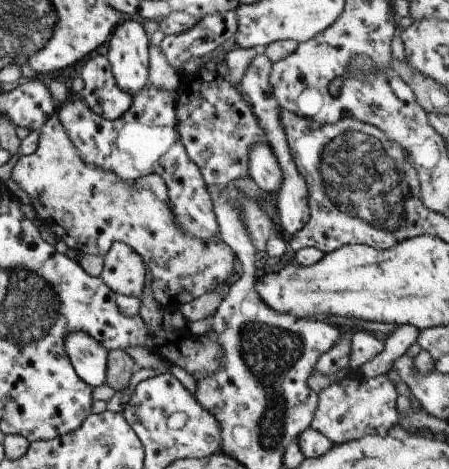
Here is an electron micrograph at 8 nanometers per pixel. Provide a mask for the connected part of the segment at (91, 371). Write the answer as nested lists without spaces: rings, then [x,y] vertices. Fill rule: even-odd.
[[[71,332],[63,338],[63,347],[79,379],[91,388],[104,383],[108,352],[95,338],[88,333]]]

